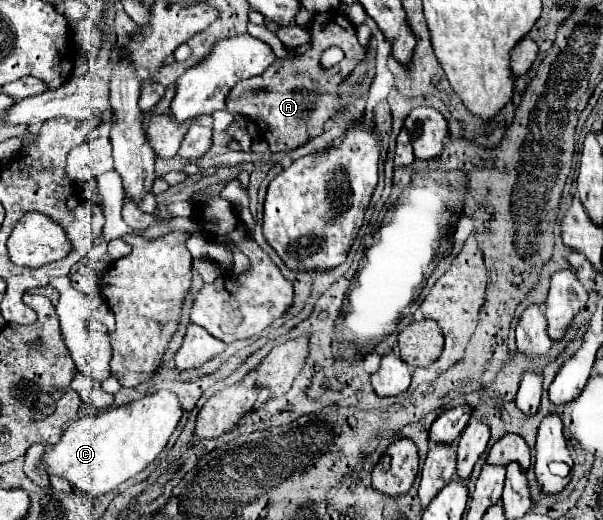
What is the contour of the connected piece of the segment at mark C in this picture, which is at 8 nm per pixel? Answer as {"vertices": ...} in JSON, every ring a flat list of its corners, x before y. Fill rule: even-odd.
{"vertices":[[162,391,146,395,126,407,102,411,96,417,76,419,64,429,60,441,44,451,38,469,46,475,66,479,88,497,100,497,144,471,166,447,180,417,182,409,178,397,170,391]]}

